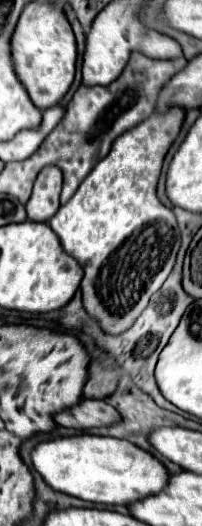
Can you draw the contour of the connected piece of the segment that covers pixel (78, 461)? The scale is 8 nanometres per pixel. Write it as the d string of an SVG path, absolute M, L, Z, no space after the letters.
M74 435L74 437L60 437L60 439L40 443L32 451L32 463L52 489L90 503L104 503L104 505L132 505L142 497L150 497L166 489L166 483L170 479L170 473L164 467L164 463L154 455L150 455L148 451L132 445L130 441L100 437L100 435Z

